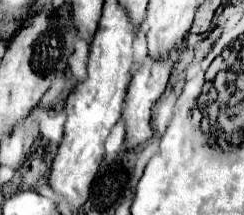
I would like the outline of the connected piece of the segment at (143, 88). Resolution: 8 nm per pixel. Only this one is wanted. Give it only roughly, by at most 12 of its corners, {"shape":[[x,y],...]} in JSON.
{"shape":[[147,57],[133,75],[121,117],[125,149],[153,137],[151,109],[173,59]]}

